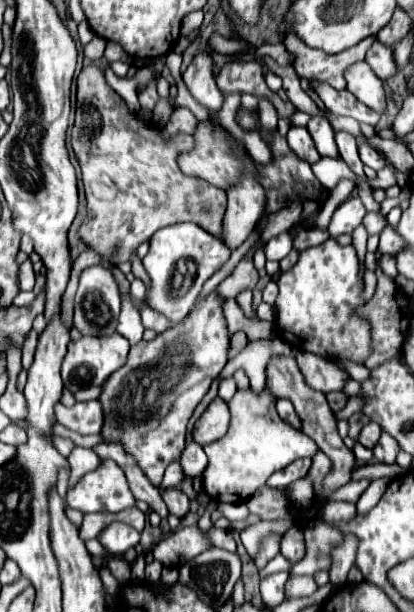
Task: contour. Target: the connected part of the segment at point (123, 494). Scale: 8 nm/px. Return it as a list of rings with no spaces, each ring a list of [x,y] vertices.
[[[102,459],[98,469],[86,473],[72,489],[68,489],[66,503],[82,513],[122,511],[132,507],[134,495],[126,487],[124,471],[112,459]]]

